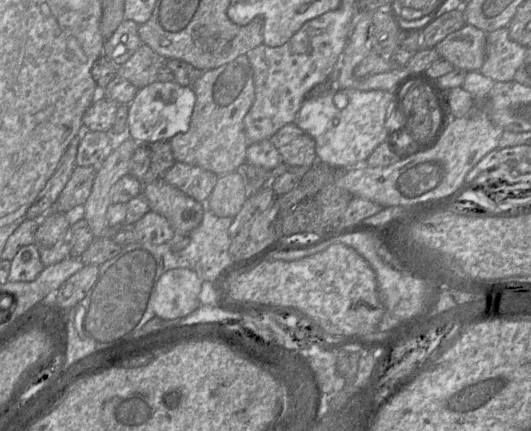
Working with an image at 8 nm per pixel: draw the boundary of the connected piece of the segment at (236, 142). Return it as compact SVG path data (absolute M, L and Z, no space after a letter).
M239 56L223 66L203 72L192 90L196 101L189 129L169 140L175 162L199 166L217 176L241 171L246 164L248 148L244 117L255 100L253 69L248 56Z

